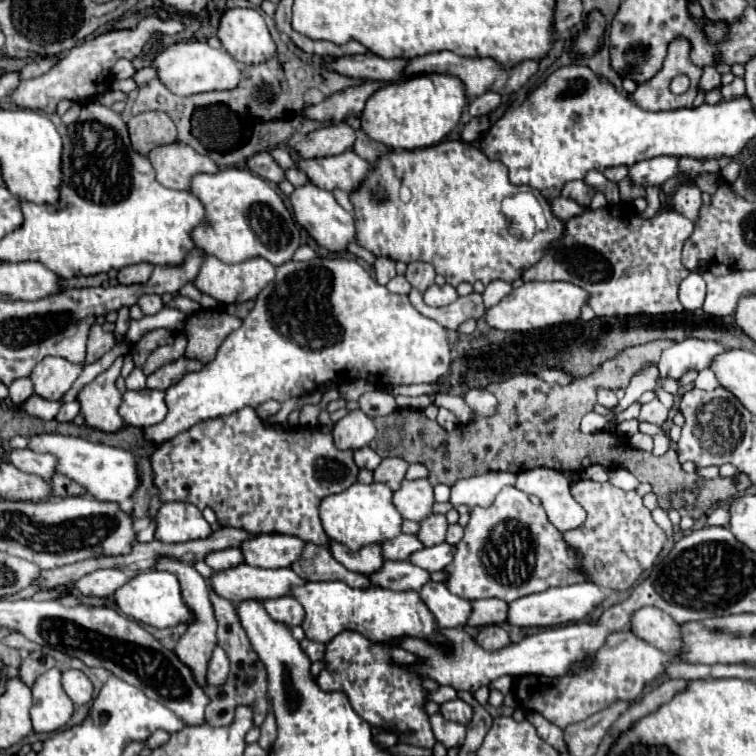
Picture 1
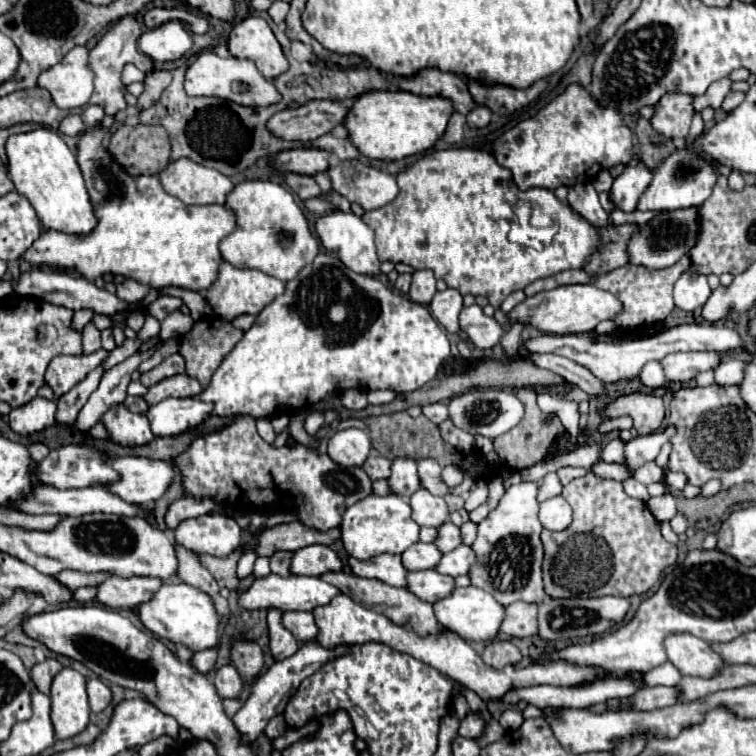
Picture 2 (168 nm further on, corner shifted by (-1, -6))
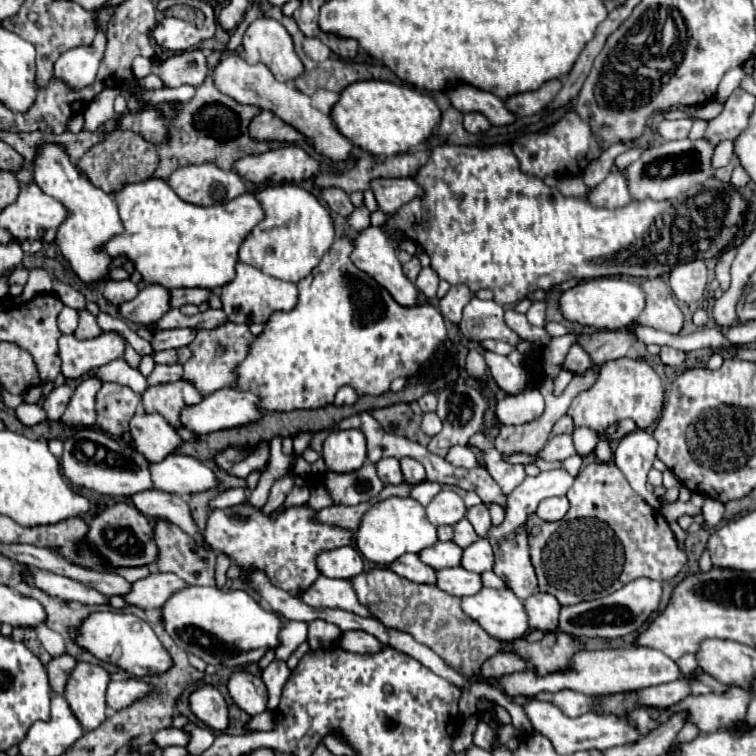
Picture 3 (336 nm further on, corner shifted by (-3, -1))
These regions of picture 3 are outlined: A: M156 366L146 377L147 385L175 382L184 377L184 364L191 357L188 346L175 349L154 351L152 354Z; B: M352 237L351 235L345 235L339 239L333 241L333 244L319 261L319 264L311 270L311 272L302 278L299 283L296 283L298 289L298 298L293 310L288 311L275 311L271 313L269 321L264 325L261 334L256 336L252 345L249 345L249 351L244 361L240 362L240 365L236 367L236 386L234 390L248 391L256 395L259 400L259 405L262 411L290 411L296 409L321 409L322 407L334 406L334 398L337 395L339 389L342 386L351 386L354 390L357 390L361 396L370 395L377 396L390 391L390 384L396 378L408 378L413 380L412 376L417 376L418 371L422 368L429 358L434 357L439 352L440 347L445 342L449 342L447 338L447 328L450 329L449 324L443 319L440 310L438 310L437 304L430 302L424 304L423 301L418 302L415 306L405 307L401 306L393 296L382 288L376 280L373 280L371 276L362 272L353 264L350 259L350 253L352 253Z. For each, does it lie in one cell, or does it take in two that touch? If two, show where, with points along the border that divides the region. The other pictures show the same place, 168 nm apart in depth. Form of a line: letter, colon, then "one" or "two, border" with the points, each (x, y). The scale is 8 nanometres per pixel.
A: two, border (156, 364), (178, 362), (183, 365)
B: one

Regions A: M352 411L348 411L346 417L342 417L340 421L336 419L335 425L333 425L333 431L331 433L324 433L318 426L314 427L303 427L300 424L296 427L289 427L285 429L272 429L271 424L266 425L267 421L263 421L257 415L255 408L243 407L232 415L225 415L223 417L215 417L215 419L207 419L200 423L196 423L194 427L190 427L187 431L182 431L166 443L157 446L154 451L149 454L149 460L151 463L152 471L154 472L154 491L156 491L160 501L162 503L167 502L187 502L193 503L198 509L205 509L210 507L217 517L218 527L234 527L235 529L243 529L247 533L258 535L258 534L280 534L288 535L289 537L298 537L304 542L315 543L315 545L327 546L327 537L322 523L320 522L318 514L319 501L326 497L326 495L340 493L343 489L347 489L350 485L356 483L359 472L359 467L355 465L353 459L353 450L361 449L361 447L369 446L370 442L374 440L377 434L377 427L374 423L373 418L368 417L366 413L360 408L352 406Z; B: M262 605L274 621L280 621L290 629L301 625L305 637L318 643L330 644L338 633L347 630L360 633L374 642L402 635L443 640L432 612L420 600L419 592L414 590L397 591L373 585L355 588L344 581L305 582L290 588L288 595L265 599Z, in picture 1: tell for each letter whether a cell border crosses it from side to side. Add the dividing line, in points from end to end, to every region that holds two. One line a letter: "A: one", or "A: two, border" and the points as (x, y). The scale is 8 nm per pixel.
A: two, border (332, 432), (333, 442), (339, 448), (352, 450)
B: two, border (288, 594), (303, 609), (304, 614), (301, 624)

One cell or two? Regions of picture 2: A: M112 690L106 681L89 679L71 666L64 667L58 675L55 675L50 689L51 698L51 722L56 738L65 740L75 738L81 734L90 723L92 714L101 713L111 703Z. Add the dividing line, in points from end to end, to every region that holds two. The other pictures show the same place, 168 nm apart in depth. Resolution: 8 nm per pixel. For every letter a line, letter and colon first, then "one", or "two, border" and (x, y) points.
A: two, border (87, 681), (88, 703), (93, 713)

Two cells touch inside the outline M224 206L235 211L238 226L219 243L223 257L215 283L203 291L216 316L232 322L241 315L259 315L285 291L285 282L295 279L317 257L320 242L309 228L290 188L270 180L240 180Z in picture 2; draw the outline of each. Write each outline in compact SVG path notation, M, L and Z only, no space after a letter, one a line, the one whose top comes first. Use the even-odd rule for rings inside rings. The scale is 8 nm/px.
M240 180L224 206L235 211L238 226L219 243L223 260L239 269L257 269L279 281L291 281L317 257L320 242L309 228L290 188L270 180Z
M224 260L218 269L215 283L204 290L203 294L216 316L232 322L241 315L259 315L269 303L272 303L284 291L285 282L279 281L279 279L275 279L275 277L263 273L263 271L257 271L257 269L233 267Z

